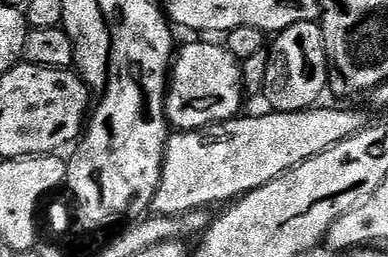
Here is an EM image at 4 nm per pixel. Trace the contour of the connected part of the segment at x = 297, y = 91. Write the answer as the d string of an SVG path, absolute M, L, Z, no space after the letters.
M296 22L296 26L288 26L283 32L277 33L269 45L269 60L267 68L267 82L264 99L270 103L269 107L275 112L302 112L305 108L315 107L318 100L328 88L330 78L330 60L326 56L322 25L318 22Z

